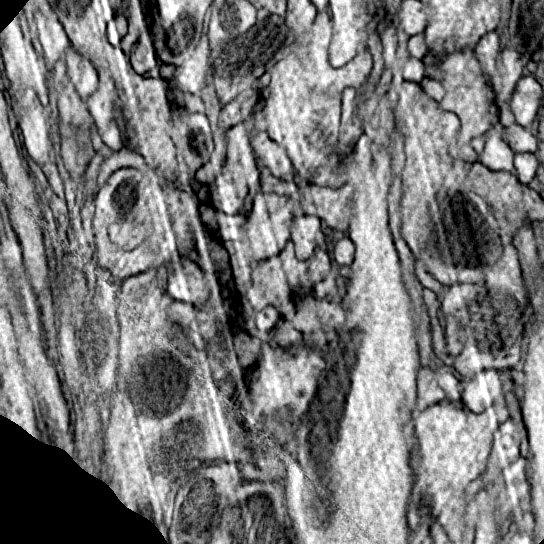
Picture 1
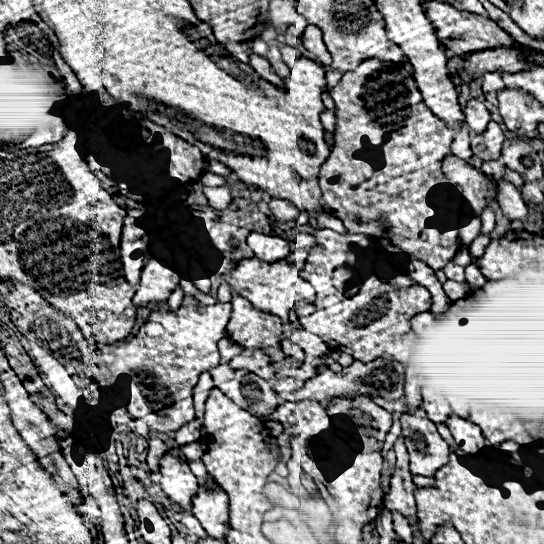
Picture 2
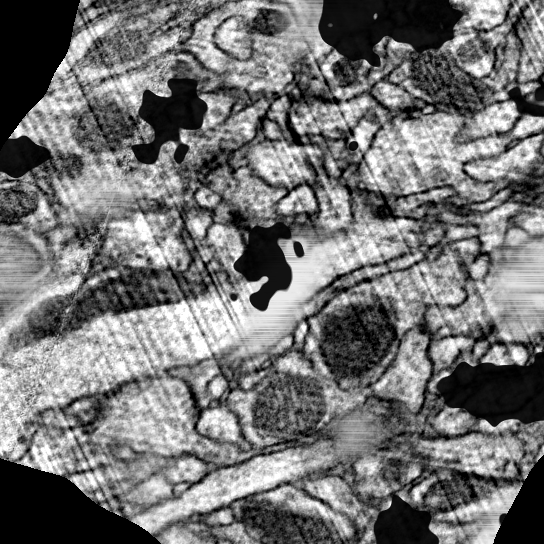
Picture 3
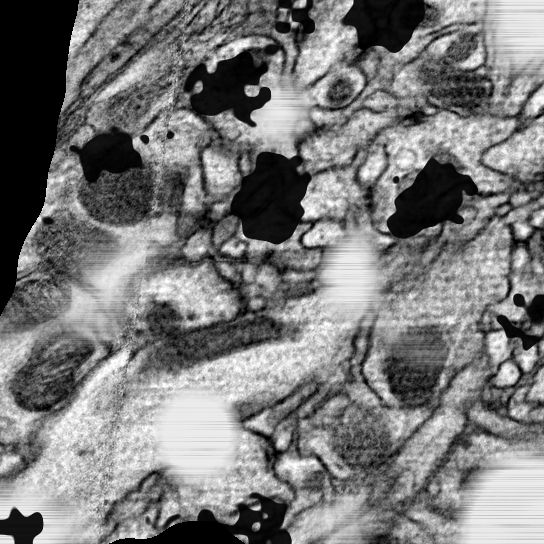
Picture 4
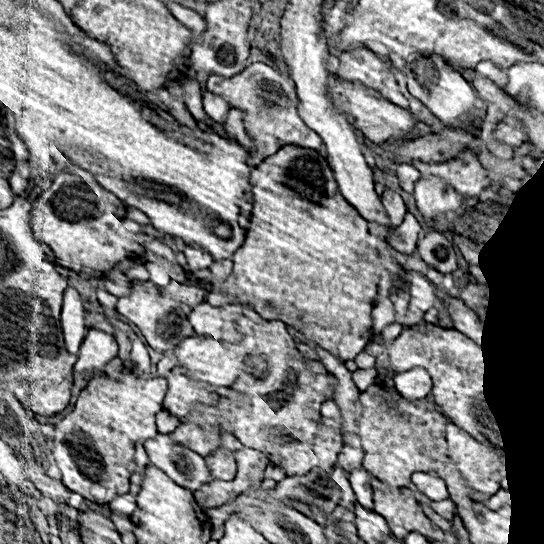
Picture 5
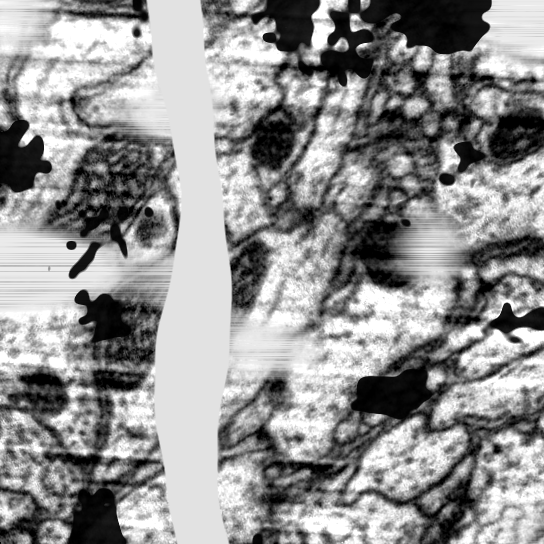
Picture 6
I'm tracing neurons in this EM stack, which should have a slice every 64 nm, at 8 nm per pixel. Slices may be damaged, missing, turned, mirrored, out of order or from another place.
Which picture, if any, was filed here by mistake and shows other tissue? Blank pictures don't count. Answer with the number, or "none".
6

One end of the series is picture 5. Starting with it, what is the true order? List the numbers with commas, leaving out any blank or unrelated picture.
5, 2, 4, 1, 3

